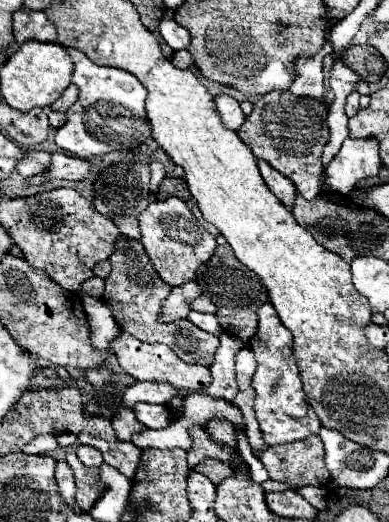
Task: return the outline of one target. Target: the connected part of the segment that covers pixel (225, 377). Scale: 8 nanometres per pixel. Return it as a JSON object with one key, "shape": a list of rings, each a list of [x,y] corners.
{"shape":[[[230,334],[220,336],[220,348],[216,350],[214,362],[209,367],[212,374],[212,384],[204,390],[198,390],[208,396],[218,396],[218,398],[234,398],[236,396],[236,380],[234,380],[234,363],[236,352],[243,347],[243,341],[240,338],[234,338]]]}

